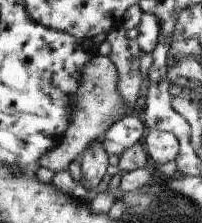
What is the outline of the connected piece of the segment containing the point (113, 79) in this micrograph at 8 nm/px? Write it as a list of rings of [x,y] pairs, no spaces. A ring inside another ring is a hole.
[[[96,53],[92,63],[89,63],[83,71],[81,88],[75,97],[75,112],[70,129],[58,144],[56,149],[45,155],[41,161],[42,166],[50,169],[55,174],[68,171],[73,163],[83,161],[84,154],[90,146],[97,141],[103,140],[108,130],[122,118],[128,117],[133,111],[123,98],[119,89],[120,74],[119,68],[109,56],[100,56]]]

